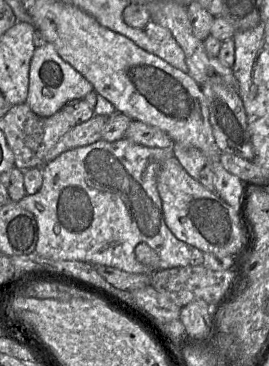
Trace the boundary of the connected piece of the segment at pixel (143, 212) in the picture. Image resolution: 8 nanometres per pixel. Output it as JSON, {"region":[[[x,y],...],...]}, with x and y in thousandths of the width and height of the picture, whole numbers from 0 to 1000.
{"region":[[[454,377],[439,385],[428,388],[398,388],[387,383],[368,383],[346,393],[323,396],[323,399],[309,399],[309,402],[290,402],[290,404],[275,404],[264,410],[253,410],[230,421],[223,421],[212,432],[204,432],[201,437],[193,437],[190,443],[182,443],[178,448],[164,451],[164,454],[149,454],[156,456],[156,481],[160,481],[160,500],[156,508],[149,514],[149,519],[123,530],[123,533],[93,533],[71,552],[67,557],[97,571],[100,577],[115,579],[138,607],[138,617],[141,617],[141,653],[138,653],[138,664],[134,664],[134,678],[130,678],[130,691],[145,694],[156,702],[171,702],[171,705],[186,705],[193,710],[290,710],[290,713],[312,713],[346,724],[390,724],[390,727],[413,727],[413,730],[428,730],[435,735],[457,738],[465,743],[480,743],[480,746],[524,746],[524,749],[546,749],[546,751],[565,751],[572,743],[591,740],[591,738],[572,738],[572,732],[546,732],[539,724],[532,724],[528,719],[520,719],[506,702],[502,702],[502,691],[498,691],[498,680],[502,675],[517,667],[517,664],[539,664],[546,667],[558,678],[565,678],[584,697],[591,699],[591,735],[628,735],[628,732],[654,732],[654,730],[688,730],[695,724],[703,724],[703,708],[706,708],[706,672],[695,669],[691,664],[669,658],[665,653],[658,653],[643,637],[628,628],[628,623],[621,620],[610,593],[606,593],[606,577],[602,577],[602,552],[599,552],[599,541],[591,536],[587,519],[584,519],[584,478],[587,470],[595,464],[599,451],[606,448],[606,443],[625,434],[628,429],[639,429],[639,402],[636,407],[610,407],[610,404],[576,404],[576,402],[543,402],[543,399],[528,399],[517,393],[502,393],[494,388],[487,388],[483,383],[468,380],[468,377]]]}

